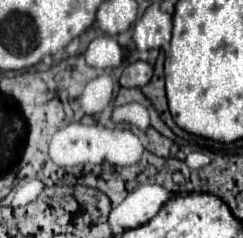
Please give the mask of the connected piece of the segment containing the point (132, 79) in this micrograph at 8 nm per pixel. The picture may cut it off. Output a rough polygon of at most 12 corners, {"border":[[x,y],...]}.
{"border":[[147,62],[129,64],[119,84],[141,88],[151,80],[153,68]]}

